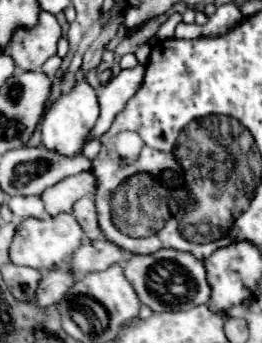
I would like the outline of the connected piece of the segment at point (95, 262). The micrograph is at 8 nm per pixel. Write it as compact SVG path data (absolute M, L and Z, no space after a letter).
M98 239L98 241L80 245L72 255L72 261L68 267L72 271L86 275L92 271L104 271L112 263L122 263L124 259L126 259L126 251L122 247L118 247L108 239Z

